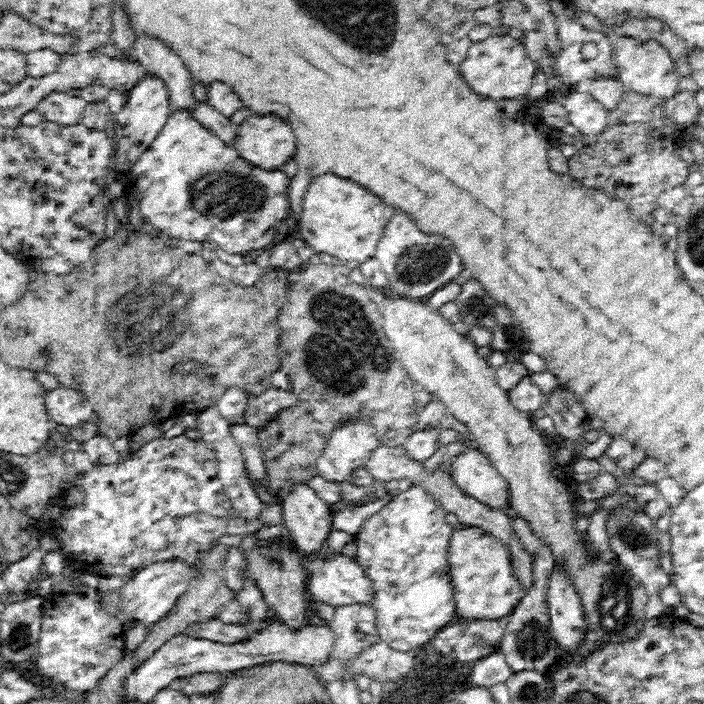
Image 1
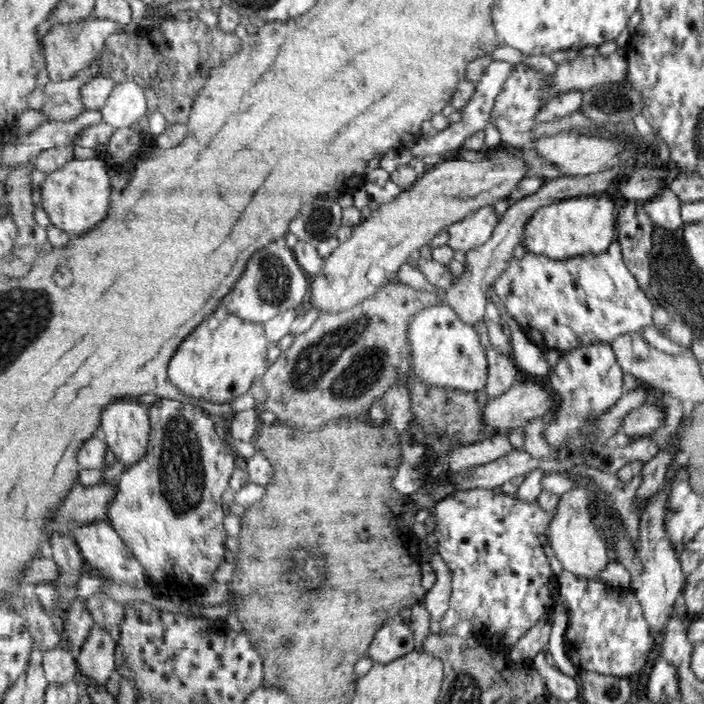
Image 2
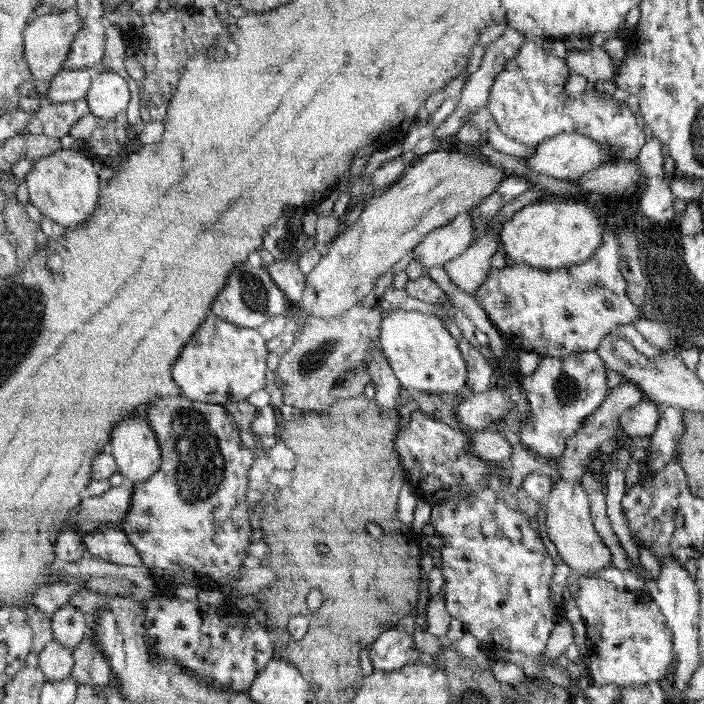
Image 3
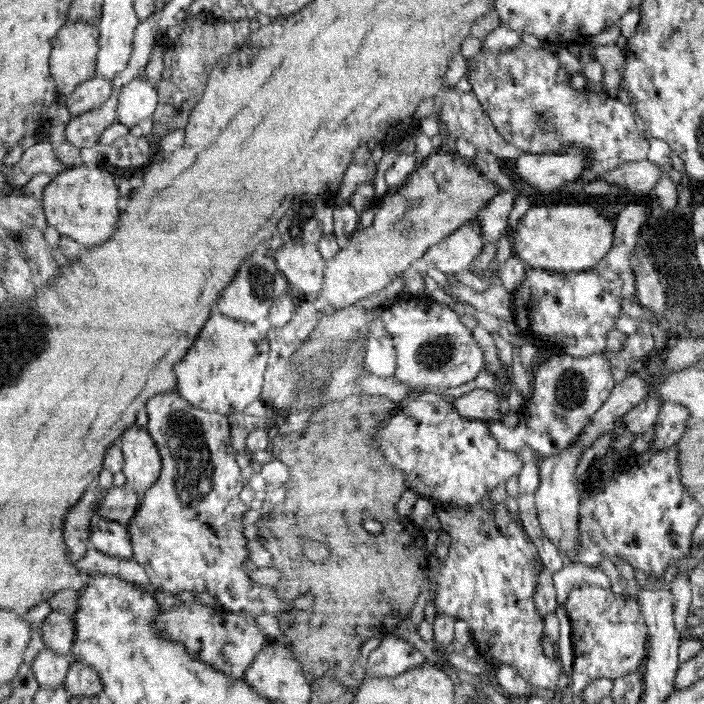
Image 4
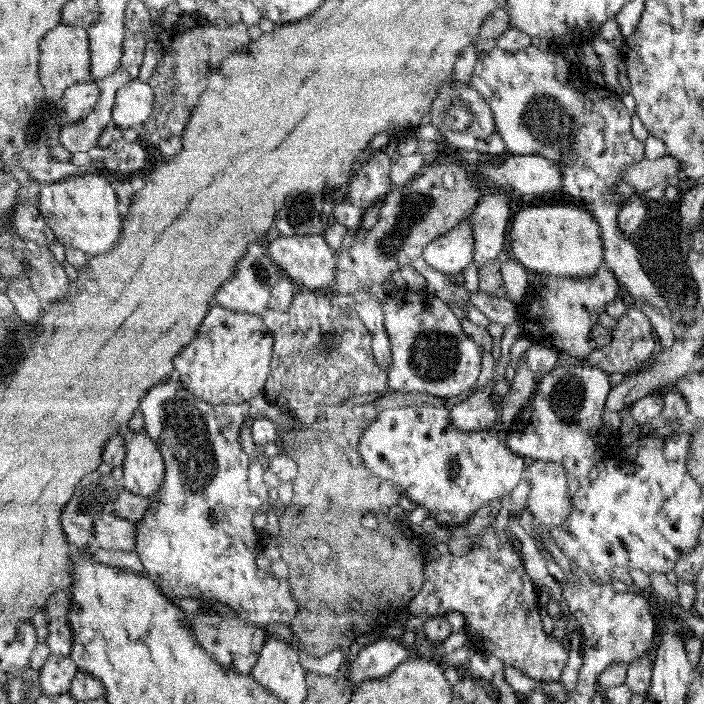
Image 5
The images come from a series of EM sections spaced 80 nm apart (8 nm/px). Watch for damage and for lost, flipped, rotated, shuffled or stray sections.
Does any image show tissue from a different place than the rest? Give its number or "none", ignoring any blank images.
none

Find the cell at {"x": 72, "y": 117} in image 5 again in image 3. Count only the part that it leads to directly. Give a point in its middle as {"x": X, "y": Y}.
{"x": 69, "y": 86}

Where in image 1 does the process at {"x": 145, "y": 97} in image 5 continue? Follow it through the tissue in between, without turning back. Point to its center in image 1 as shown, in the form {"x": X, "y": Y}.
{"x": 589, "y": 118}

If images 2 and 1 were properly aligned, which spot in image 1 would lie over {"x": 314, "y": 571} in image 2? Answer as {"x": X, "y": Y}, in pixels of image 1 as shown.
{"x": 145, "y": 326}

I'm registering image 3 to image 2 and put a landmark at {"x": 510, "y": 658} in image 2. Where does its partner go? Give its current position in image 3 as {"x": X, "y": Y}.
{"x": 525, "y": 673}

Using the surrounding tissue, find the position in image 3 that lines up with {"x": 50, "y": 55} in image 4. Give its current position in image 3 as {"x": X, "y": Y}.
{"x": 22, "y": 46}

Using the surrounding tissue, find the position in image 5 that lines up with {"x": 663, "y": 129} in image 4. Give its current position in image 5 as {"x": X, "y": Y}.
{"x": 658, "y": 128}

